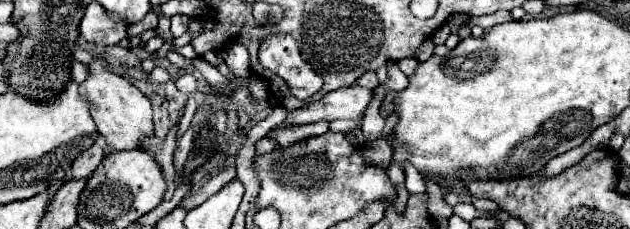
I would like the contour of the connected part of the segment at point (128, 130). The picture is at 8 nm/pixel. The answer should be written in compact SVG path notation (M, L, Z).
M93 55L93 61L87 63L87 69L89 77L79 85L79 93L83 93L83 97L87 97L93 103L93 121L99 133L105 137L107 145L113 151L141 147L141 137L153 135L149 99L137 87L133 87L123 75L107 71L101 55Z

